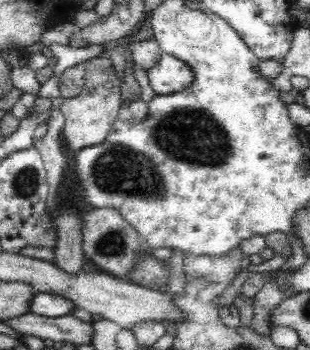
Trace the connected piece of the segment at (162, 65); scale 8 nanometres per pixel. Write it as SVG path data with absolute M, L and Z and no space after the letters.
M162 52L156 66L147 70L155 96L168 96L184 91L193 82L193 70L174 55Z

